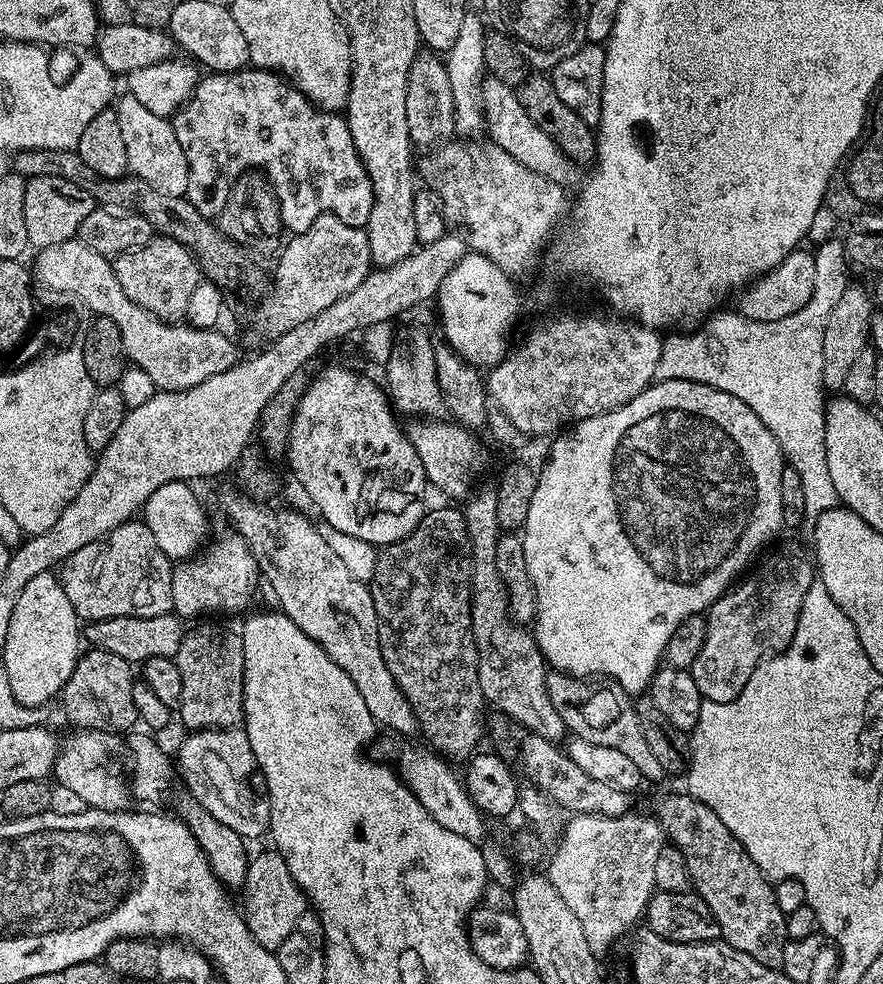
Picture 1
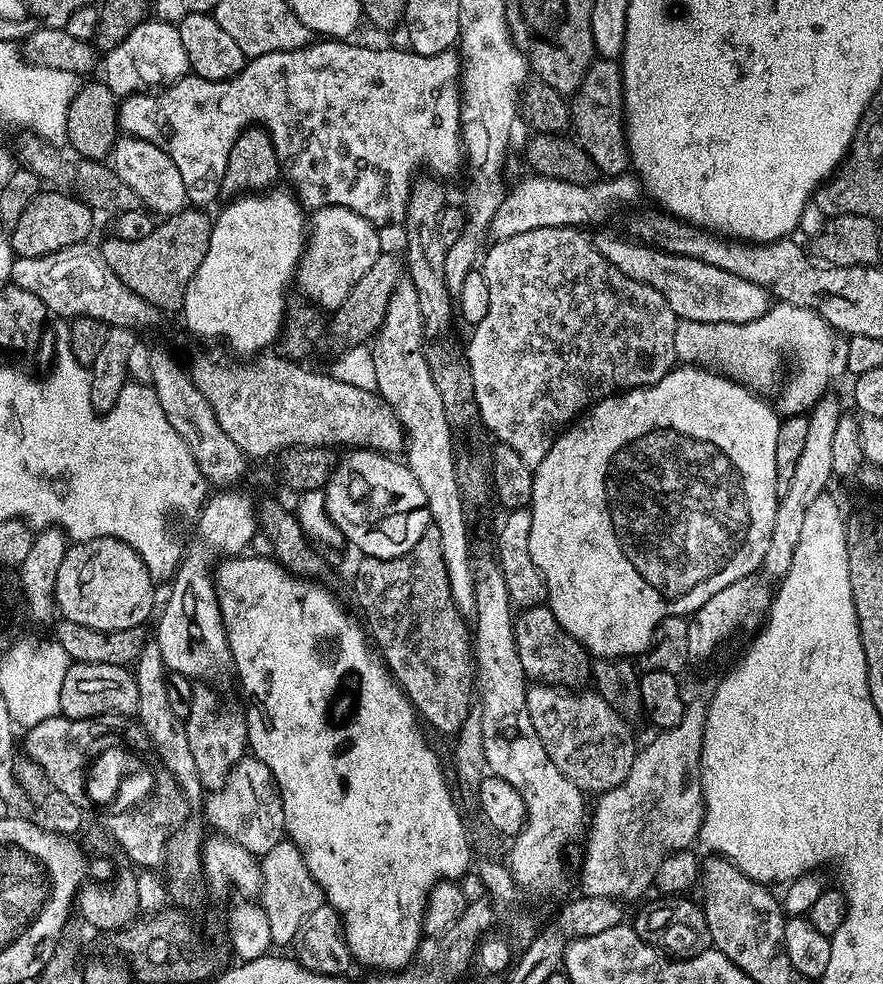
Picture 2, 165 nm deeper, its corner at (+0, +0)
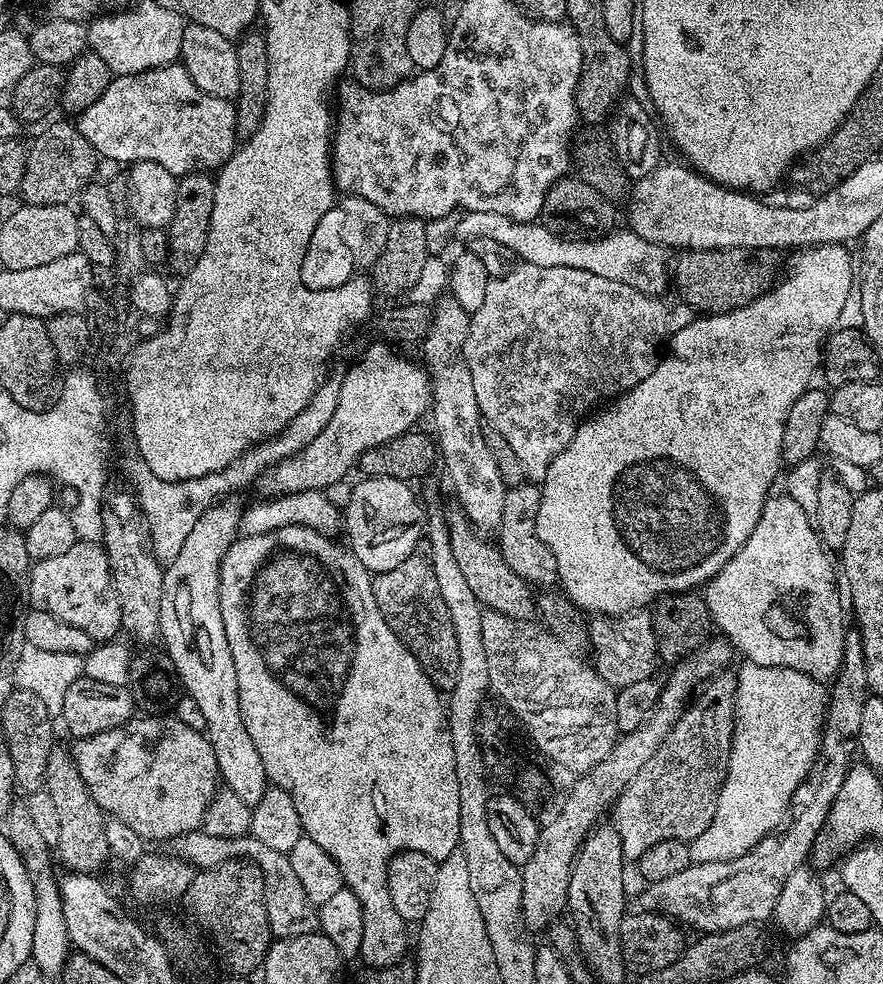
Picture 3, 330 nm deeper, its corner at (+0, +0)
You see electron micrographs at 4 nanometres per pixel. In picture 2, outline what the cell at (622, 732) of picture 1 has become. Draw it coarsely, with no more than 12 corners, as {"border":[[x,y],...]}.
{"border":[[539,604],[515,617],[525,677],[575,689],[590,653]]}

